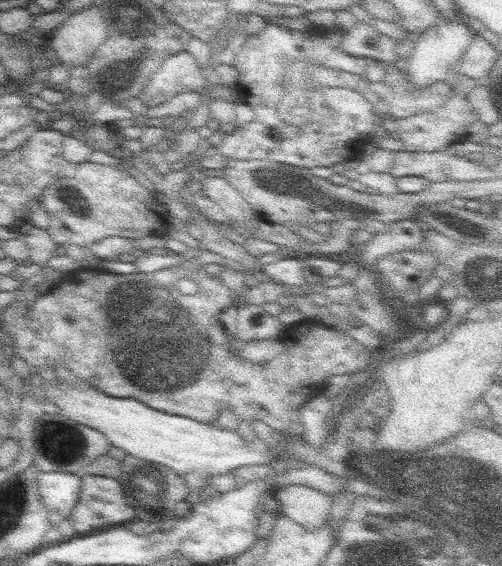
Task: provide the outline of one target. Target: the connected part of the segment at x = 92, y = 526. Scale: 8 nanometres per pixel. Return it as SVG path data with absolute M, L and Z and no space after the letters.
M83 475L83 487L79 493L75 509L72 511L68 526L72 531L83 536L94 535L108 530L109 527L119 526L121 523L129 523L129 519L135 517L135 511L125 501L123 487L117 479L99 475Z

